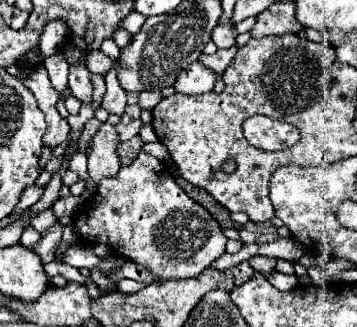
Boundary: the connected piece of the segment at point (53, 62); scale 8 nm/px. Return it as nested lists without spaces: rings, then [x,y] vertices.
[[[57,52],[57,54],[47,56],[43,64],[45,64],[45,68],[47,68],[49,76],[51,76],[53,88],[55,88],[57,92],[61,92],[61,90],[67,86],[67,70],[69,70],[67,60],[61,56],[61,52]]]

